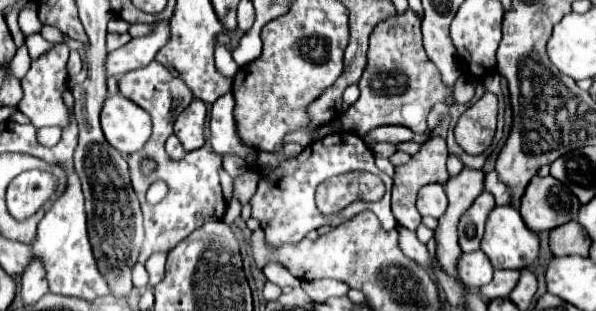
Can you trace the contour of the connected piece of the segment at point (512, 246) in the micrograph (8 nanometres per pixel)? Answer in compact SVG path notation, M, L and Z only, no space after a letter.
M513 205L495 207L487 219L481 251L489 257L489 261L493 263L495 269L525 269L539 255L539 235L533 233L531 229L527 229L517 207L513 207Z

